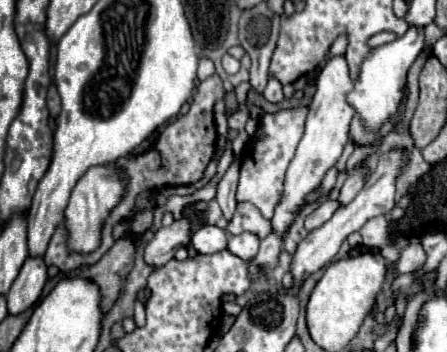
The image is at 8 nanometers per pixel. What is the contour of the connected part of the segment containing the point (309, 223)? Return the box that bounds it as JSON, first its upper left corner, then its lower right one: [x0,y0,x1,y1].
[306,200,338,230]

